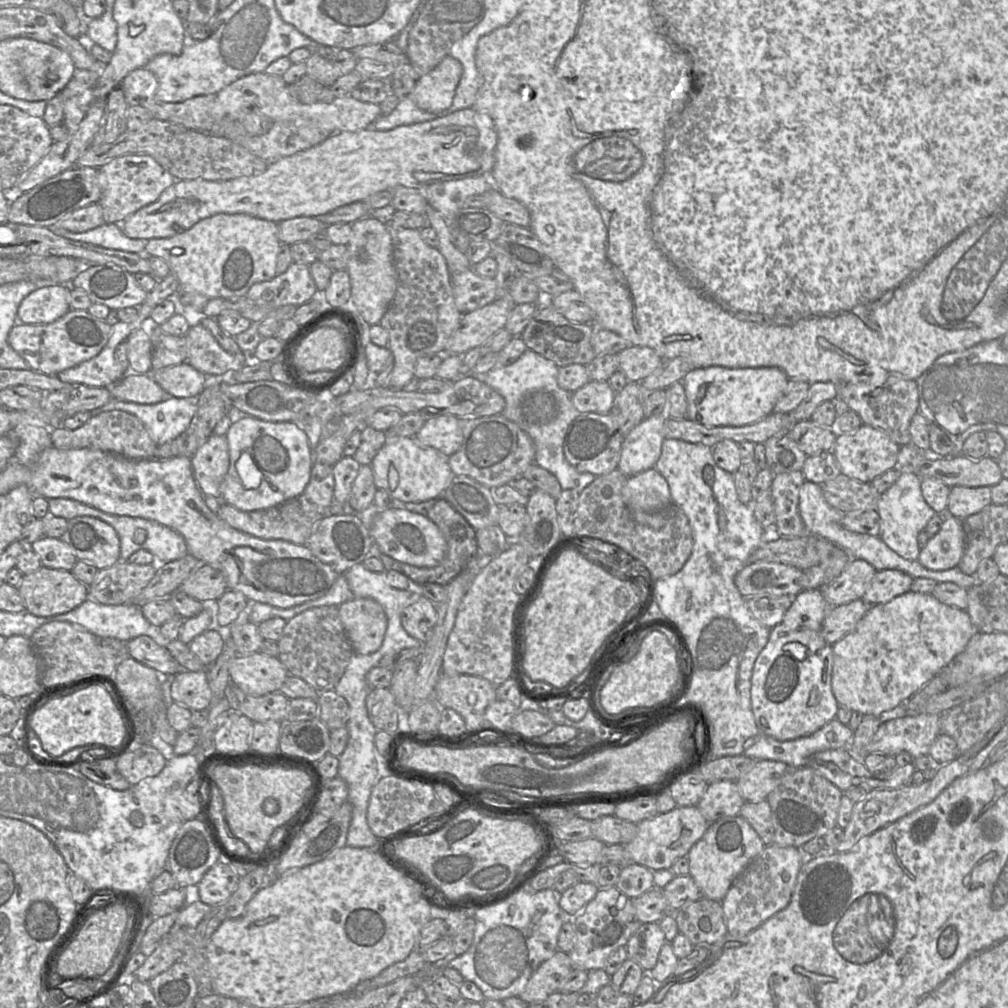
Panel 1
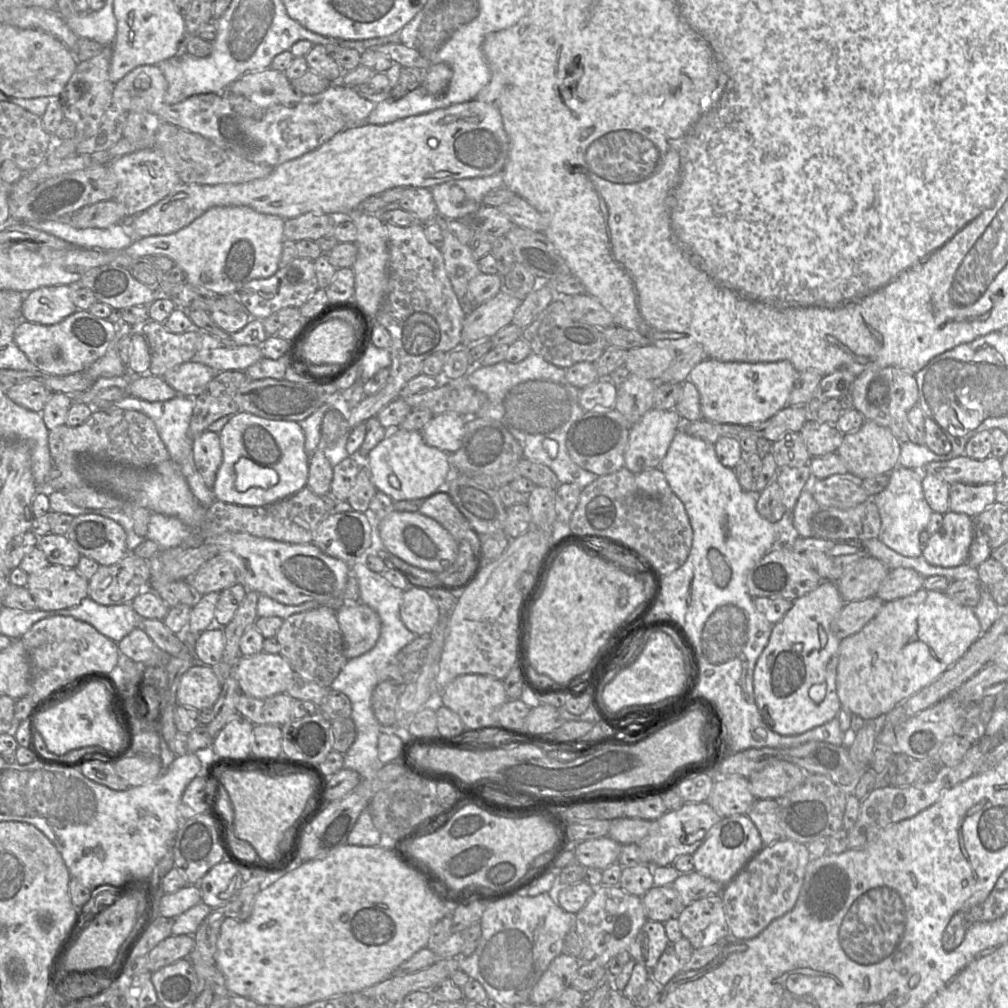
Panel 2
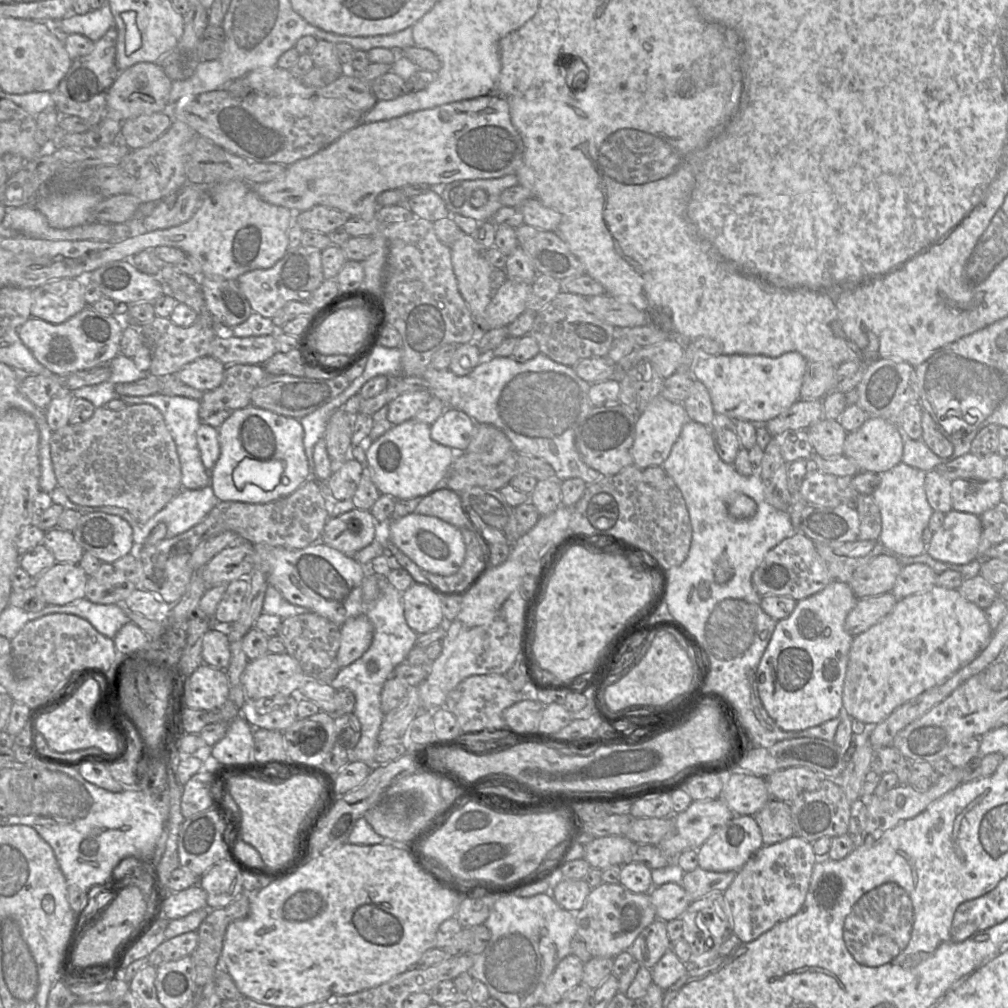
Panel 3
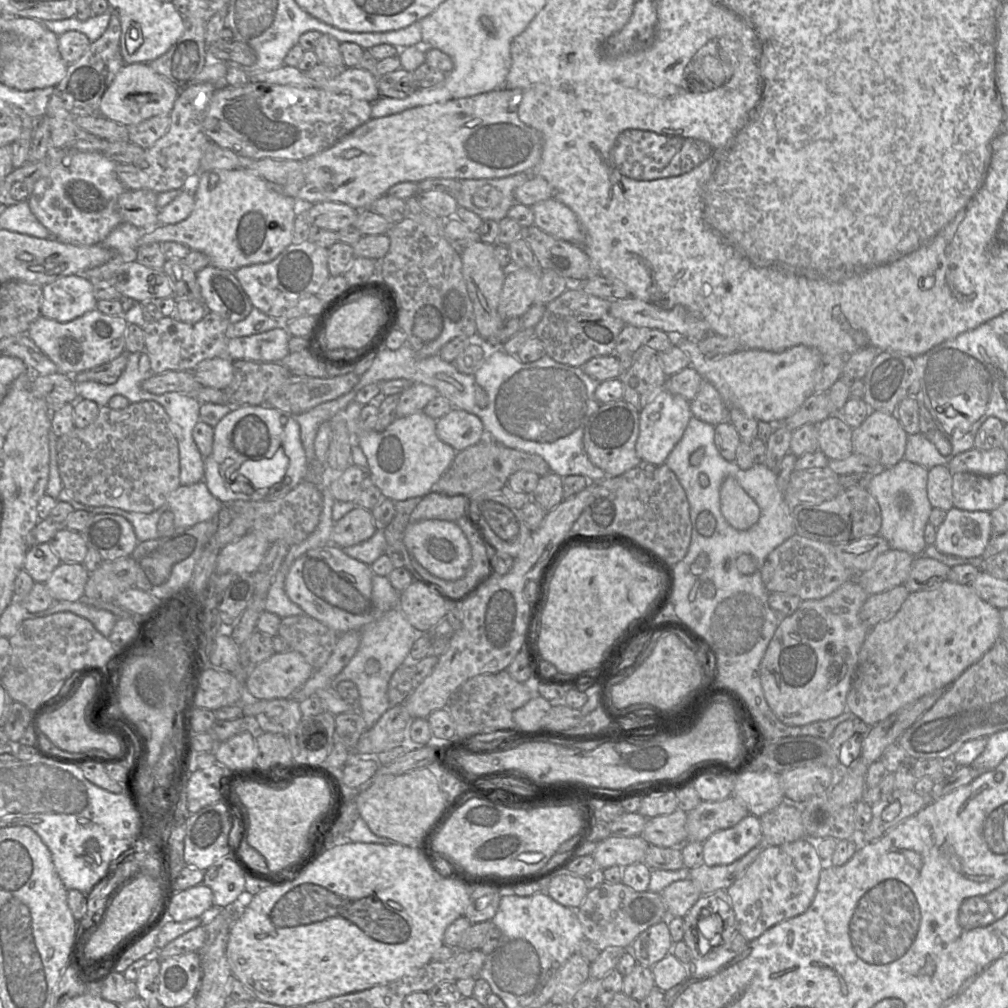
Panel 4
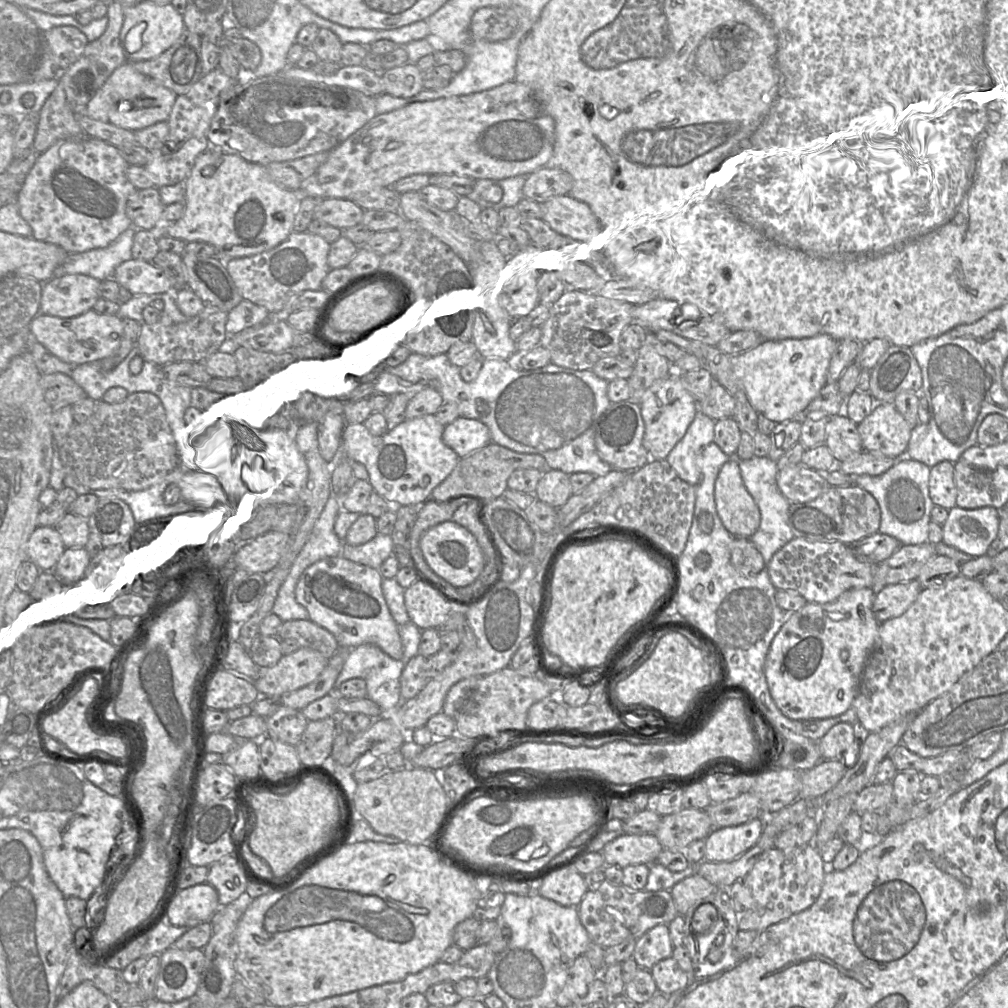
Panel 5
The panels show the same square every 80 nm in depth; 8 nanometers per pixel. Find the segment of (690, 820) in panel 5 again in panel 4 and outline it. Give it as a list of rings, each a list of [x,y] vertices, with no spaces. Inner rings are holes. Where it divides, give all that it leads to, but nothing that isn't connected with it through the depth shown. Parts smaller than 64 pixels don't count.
[[[677,809],[672,814],[647,819],[640,836],[650,845],[681,847],[687,842],[687,813]]]

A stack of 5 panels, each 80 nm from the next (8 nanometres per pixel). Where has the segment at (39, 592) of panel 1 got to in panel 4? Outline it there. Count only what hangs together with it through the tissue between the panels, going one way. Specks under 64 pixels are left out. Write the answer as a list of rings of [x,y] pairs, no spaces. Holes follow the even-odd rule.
[[[63,563],[55,568],[45,585],[56,601],[76,602],[84,598],[90,573],[82,563]]]

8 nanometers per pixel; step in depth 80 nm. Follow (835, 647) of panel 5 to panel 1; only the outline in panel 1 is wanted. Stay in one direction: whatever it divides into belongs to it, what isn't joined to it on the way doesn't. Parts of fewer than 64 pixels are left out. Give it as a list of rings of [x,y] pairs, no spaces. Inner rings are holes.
[[[821,589],[802,590],[793,597],[782,621],[770,630],[766,646],[758,655],[751,678],[751,705],[756,725],[766,735],[779,741],[810,736],[836,718],[839,704],[832,691],[832,645],[821,636],[823,621],[830,606]]]

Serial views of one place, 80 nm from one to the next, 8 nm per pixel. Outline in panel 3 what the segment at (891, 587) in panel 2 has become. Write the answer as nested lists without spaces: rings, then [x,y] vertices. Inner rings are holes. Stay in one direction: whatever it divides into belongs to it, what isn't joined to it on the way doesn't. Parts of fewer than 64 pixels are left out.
[[[923,563],[902,567],[891,593],[897,600],[932,589],[937,585],[938,573]]]

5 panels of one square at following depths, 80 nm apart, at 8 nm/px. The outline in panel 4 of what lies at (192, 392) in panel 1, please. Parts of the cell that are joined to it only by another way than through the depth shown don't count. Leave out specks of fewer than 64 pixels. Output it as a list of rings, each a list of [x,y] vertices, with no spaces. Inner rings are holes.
[[[227,357],[203,360],[192,373],[202,387],[224,390],[234,377],[233,361]]]

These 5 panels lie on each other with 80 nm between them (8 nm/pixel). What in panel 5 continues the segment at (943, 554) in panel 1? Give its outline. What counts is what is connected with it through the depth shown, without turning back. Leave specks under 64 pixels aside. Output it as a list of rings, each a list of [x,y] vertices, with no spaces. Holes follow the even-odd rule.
[[[955,506],[949,510],[948,518],[942,525],[942,542],[972,557],[983,556],[998,534],[999,523],[999,510],[994,507],[964,509]]]

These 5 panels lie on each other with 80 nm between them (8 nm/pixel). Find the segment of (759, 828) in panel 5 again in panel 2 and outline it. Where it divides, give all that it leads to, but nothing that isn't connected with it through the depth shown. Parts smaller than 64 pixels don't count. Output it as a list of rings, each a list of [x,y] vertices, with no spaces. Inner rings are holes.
[[[746,814],[723,817],[712,827],[705,841],[692,854],[694,871],[715,882],[727,885],[763,847],[757,827]]]

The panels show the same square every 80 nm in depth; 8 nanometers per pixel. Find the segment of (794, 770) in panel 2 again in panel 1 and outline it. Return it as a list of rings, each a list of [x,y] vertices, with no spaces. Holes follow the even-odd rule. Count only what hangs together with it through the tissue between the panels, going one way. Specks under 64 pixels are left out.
[[[758,760],[755,766],[736,781],[739,792],[746,802],[761,802],[779,784],[790,767],[779,761]]]

